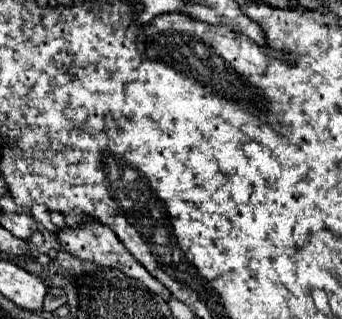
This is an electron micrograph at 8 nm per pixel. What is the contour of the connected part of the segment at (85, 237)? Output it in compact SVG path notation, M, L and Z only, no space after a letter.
M85 218L85 226L77 226L77 230L69 230L67 226L57 230L55 232L61 248L81 260L87 260L87 262L93 262L95 266L107 266L107 268L117 268L125 274L129 274L131 278L137 278L141 280L149 290L153 290L155 294L159 294L163 300L169 300L169 290L165 286L161 286L161 282L157 282L157 278L153 278L143 266L141 262L137 262L127 250L125 246L121 246L121 240L117 236L113 236L113 230L109 230L109 226L101 226L101 222L89 222L89 218Z

